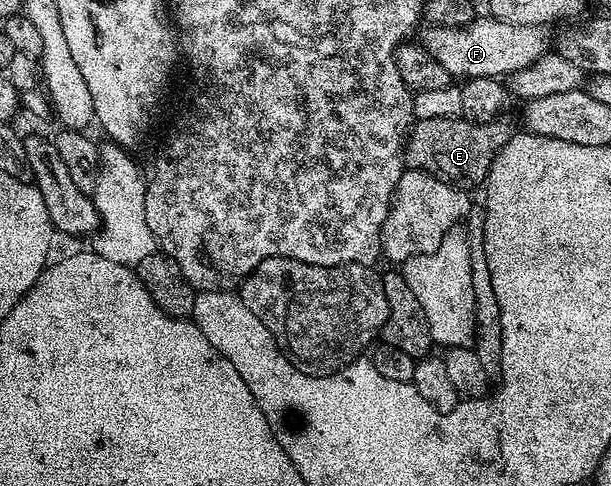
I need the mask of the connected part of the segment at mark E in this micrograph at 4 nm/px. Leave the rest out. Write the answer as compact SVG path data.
M465 117L420 119L411 126L406 136L404 163L409 170L434 175L453 187L471 189L477 183L478 186L485 184L486 174L494 164L494 158L515 131L516 127L505 117L487 123L474 123Z

